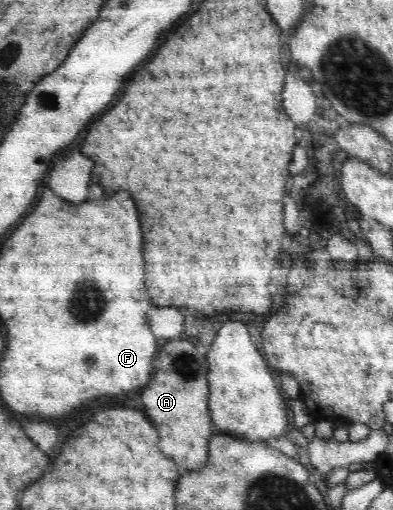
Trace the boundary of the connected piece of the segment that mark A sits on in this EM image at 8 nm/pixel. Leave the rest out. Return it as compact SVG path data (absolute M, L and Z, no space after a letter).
M180 336L163 342L153 377L142 392L144 412L160 434L162 452L188 470L204 468L208 460L208 442L215 432L208 410L208 361L198 352L199 347Z

